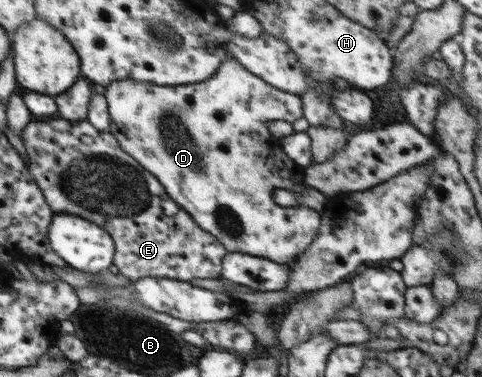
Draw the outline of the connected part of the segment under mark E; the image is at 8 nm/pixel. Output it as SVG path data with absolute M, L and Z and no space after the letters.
M85 120L30 121L20 132L28 156L27 171L37 182L45 201L54 213L66 212L86 218L112 236L114 265L130 281L145 277L163 277L178 281L219 278L221 261L228 251L212 234L202 230L190 213L178 207L165 192L164 186L120 148L113 134L97 131Z

